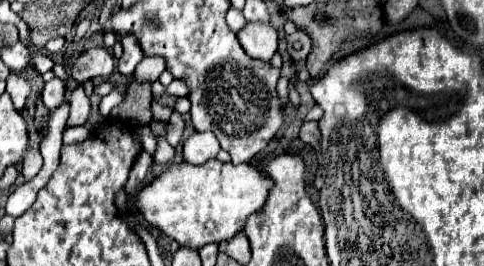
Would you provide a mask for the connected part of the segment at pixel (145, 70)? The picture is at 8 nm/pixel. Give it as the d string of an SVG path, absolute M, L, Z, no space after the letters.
M144 57L144 61L138 65L138 69L134 71L134 77L138 81L156 81L160 77L160 73L166 69L166 59L164 57Z

